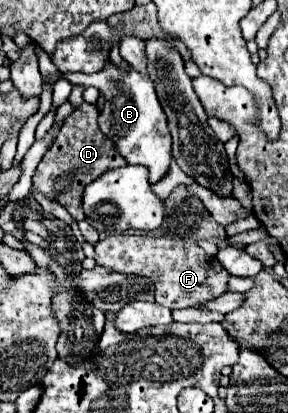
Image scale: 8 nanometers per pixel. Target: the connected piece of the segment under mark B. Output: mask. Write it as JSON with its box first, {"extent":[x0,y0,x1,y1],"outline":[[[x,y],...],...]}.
{"extent":[65,66,171,184],"outline":[[[105,66],[97,74],[65,74],[73,86],[95,86],[105,96],[105,108],[99,116],[99,128],[105,138],[113,140],[127,164],[139,164],[149,170],[149,182],[157,184],[171,164],[171,134],[167,128],[165,112],[157,100],[153,82],[131,68],[131,74],[123,74],[117,66]]]}

